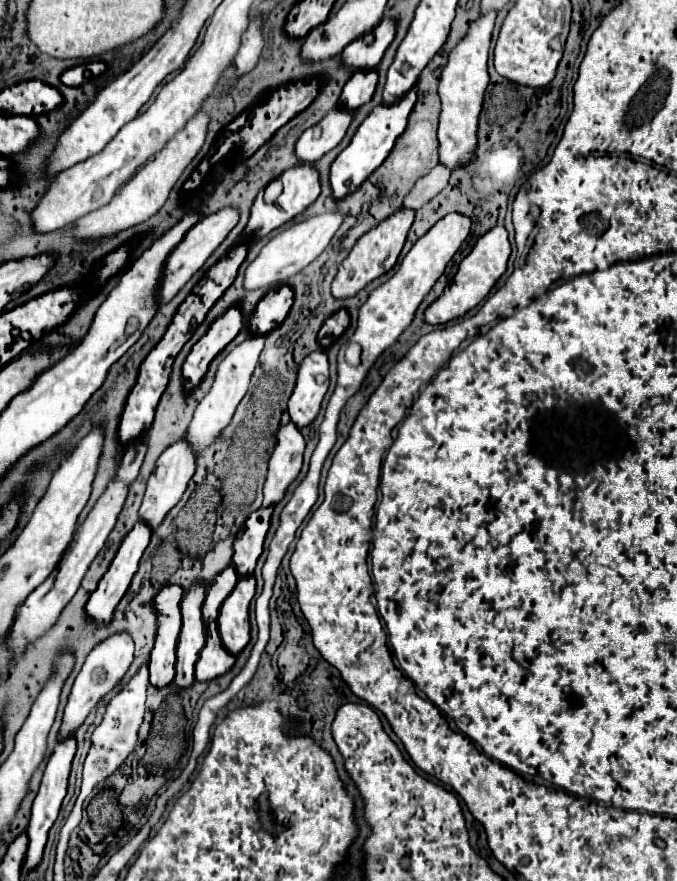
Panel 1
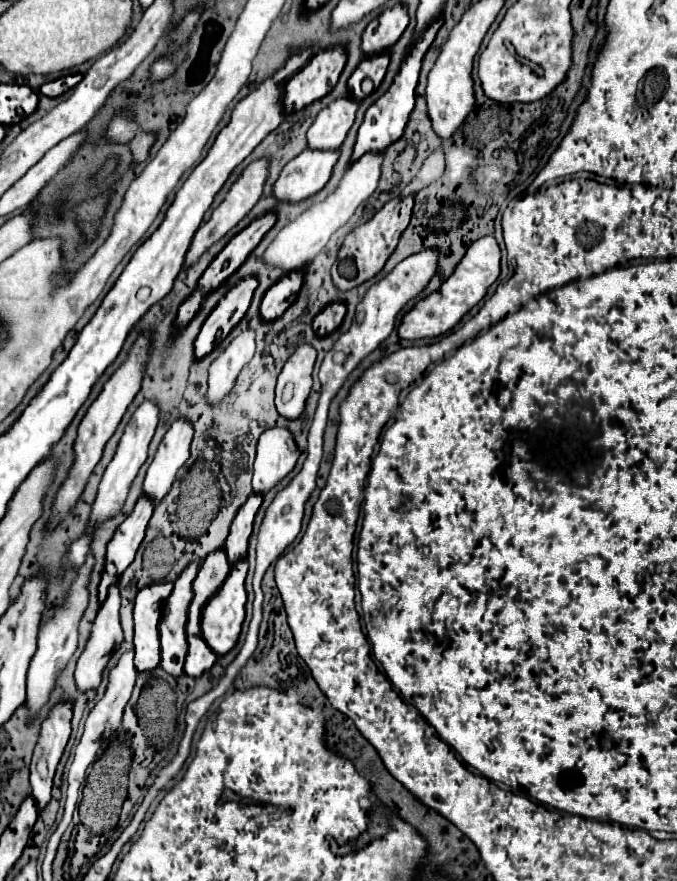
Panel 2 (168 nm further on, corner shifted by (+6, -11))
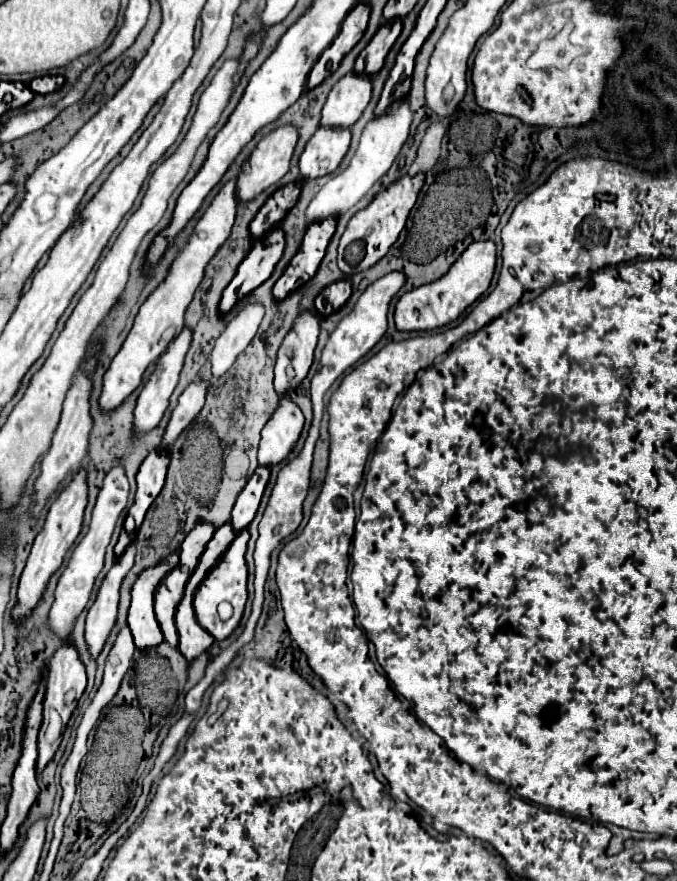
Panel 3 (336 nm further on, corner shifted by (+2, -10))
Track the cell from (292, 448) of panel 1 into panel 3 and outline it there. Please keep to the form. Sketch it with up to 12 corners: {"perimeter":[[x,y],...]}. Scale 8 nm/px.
{"perimeter":[[281,397],[261,431],[259,465],[289,457],[303,429],[303,413]]}

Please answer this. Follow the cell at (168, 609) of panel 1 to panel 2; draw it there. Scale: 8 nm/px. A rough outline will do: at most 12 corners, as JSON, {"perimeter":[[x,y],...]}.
{"perimeter":[[153,582],[135,596],[135,668],[159,666],[157,624],[171,582]]}

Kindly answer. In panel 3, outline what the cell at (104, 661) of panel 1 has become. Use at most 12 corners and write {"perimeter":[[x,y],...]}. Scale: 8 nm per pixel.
{"perimeter":[[135,543],[115,561],[87,613],[85,641],[97,661],[117,621],[119,587]]}

